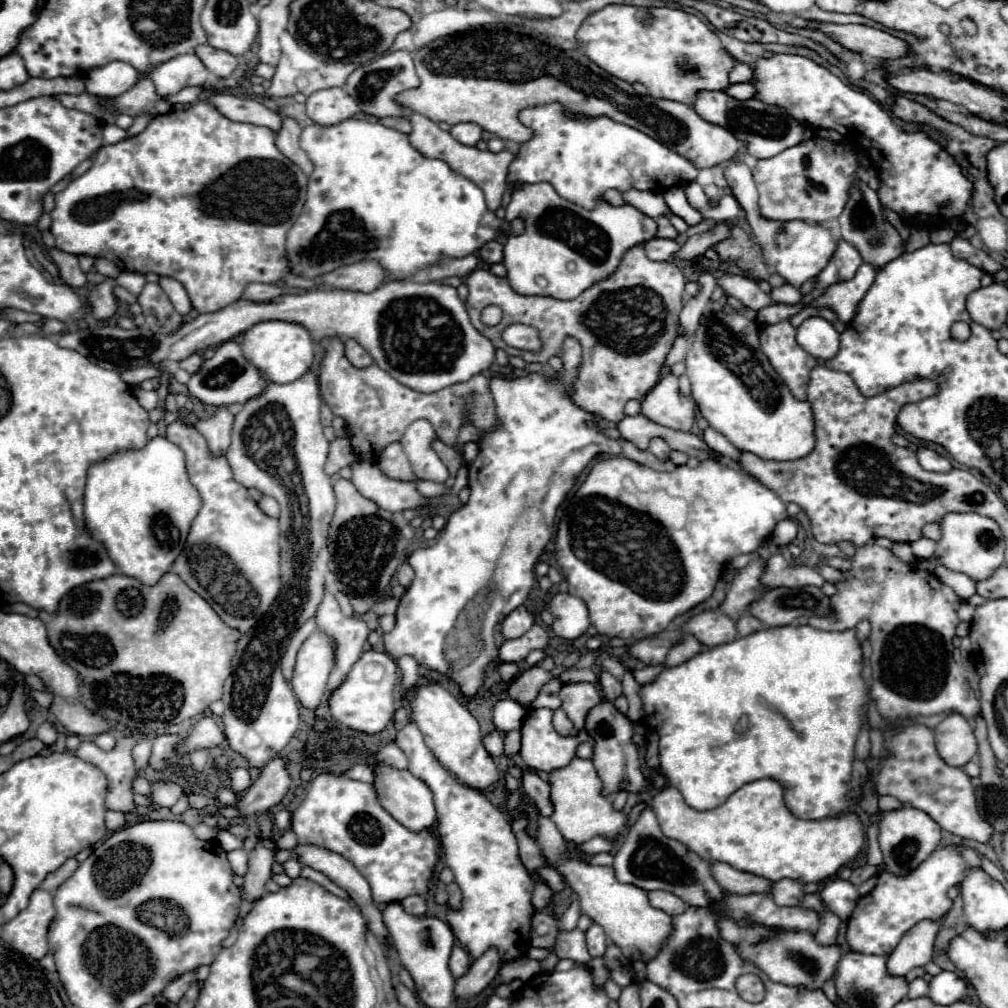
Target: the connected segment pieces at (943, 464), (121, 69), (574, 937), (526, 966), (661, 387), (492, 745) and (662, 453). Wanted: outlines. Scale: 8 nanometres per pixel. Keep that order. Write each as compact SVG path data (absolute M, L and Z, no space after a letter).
M919 448L919 450L917 450L917 458L919 458L919 464L921 464L925 470L931 470L931 472L949 472L949 470L953 468L951 462L949 462L945 456L937 454L937 452L931 450L931 448Z
M109 62L105 66L93 68L85 74L83 82L89 94L95 96L117 96L135 86L139 80L139 72L127 62Z
M579 930L559 932L557 944L555 944L555 954L559 958L569 958L577 964L587 964L591 960L587 946L585 946L585 934Z
M527 958L501 964L501 968L499 968L499 976L501 976L503 982L511 982L513 978L519 978L519 980L523 980L523 982L529 982L529 980L531 980L535 974L539 974L539 972L541 972L539 962L527 960Z
M673 374L663 376L659 384L645 396L641 412L655 424L681 432L691 432L697 420L695 400L679 392L679 380Z
M495 730L491 734L487 734L483 738L483 744L485 744L485 750L491 754L491 756L501 756L503 754L503 732Z
M651 438L651 442L649 442L649 452L655 454L657 458L661 458L661 460L667 460L671 448L669 448L669 444L667 444L663 438Z

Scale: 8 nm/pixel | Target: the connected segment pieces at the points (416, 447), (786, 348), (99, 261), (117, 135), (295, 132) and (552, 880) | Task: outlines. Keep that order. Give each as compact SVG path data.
M415 420L407 426L401 446L411 462L413 474L421 480L445 482L449 478L447 466L439 460L439 456L431 450L431 440L435 438L435 430L427 420Z
M783 320L777 324L761 326L759 344L777 374L785 380L793 394L801 398L809 384L809 374L817 366L817 360L795 342L793 324Z
M96 258L94 265L98 272L108 278L116 278L121 272L115 264L104 258Z
M105 124L103 126L103 144L115 144L119 140L123 140L127 136L125 130L121 130L119 126L115 124Z
M285 118L283 120L283 128L277 134L277 148L293 164L301 166L301 170L305 174L311 174L313 172L313 162L309 160L309 156L305 154L305 150L301 150L301 146L299 146L299 134L301 134L301 128L297 126L297 122L291 120L291 118Z
M542 866L539 868L538 873L554 892L564 889L565 884L562 877L553 867Z

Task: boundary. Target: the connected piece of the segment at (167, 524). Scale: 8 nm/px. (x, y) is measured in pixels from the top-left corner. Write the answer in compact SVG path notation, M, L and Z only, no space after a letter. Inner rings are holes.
M163 436L153 438L141 450L129 450L111 456L101 464L93 464L87 474L87 488L85 488L85 522L87 528L105 542L113 562L125 576L133 576L147 586L157 584L159 578L169 572L175 558L181 554L189 528L195 516L201 510L201 496L197 488L189 482L185 472L185 456L179 446L173 446Z

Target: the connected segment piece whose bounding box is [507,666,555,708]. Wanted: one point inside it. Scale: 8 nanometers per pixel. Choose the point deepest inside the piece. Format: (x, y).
(524, 689)

